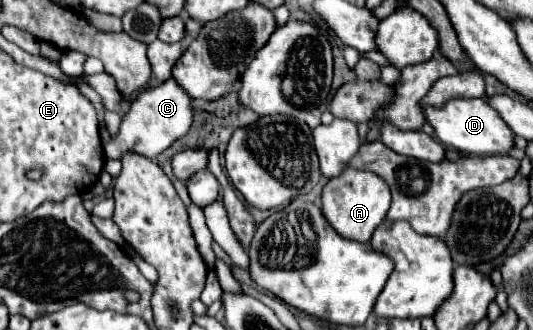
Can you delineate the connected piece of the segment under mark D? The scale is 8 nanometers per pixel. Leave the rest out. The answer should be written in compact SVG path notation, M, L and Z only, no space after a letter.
M455 98L445 102L441 108L425 106L423 116L427 124L435 130L435 136L451 148L471 156L489 156L489 154L507 154L513 148L515 134L499 118L499 114L483 98Z

